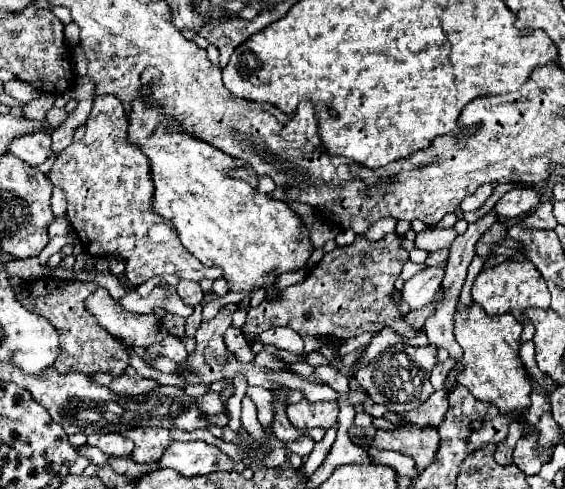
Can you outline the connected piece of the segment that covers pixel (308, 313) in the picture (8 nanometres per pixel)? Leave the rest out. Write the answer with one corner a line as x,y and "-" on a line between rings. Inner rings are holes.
389,233
381,241
357,237
353,245
325,253
319,265
315,265
315,269
309,271
301,283
281,291
283,299
275,299
275,303
263,301
259,307
249,309
243,333
255,341
259,331
285,325
301,337
313,335
351,339
365,331
377,333
383,327
391,327
403,337
415,337
421,329
407,327
399,305
393,301
395,281
407,261
409,253
401,247
401,237
395,233

